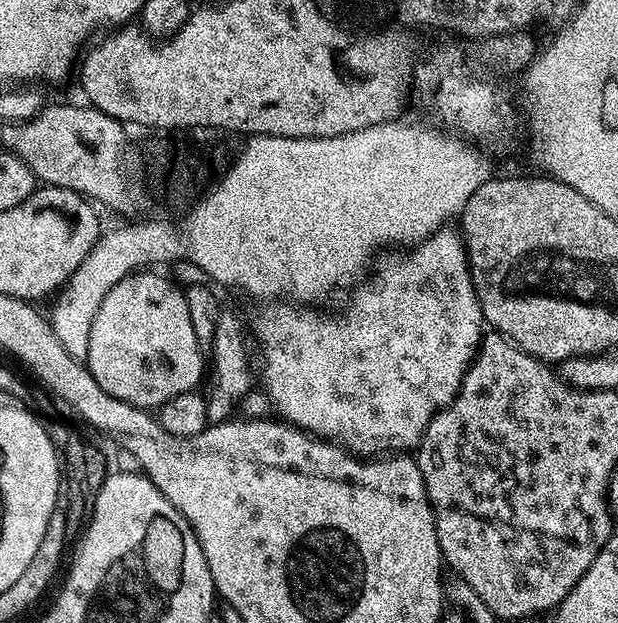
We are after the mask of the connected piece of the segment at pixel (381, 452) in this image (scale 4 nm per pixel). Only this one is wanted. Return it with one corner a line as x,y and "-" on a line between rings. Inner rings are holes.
450,229
437,230
431,238
425,238
418,245
403,249
401,252
383,253
377,259
378,275
371,282
363,281
349,295
350,303
347,304
343,314
318,314
322,312
314,308
303,308
298,304
266,304
261,307
262,311
254,322
254,334
262,345
260,386
271,398
273,413
279,419
289,422
292,426
299,426
301,430
307,430
309,434
314,434
318,438
325,438
327,442
337,442
339,446
345,446
350,453
359,456
390,456
395,452
413,451
421,444
428,424
445,406
452,404
452,400
458,394
460,384
468,372
470,363
474,361
478,346
484,337
480,300
474,291
470,266
466,263
466,243
462,241
462,235
457,229

